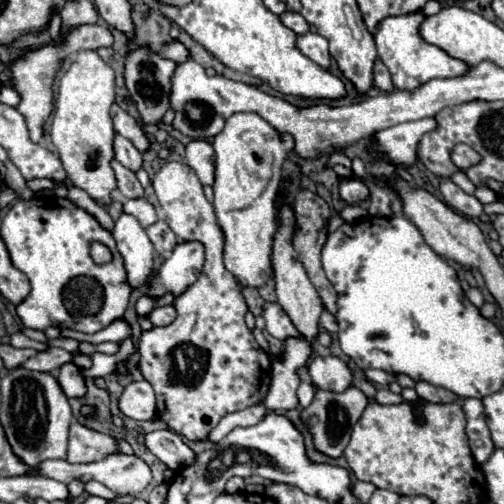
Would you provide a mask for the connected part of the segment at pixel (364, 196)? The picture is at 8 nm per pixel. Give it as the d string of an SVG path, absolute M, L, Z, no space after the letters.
M344 180L344 182L340 182L340 196L344 202L356 204L356 202L368 200L370 190L362 180Z

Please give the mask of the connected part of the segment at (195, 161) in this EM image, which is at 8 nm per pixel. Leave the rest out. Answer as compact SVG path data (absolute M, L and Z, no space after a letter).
M192 140L186 144L186 162L196 172L202 184L214 182L214 150L212 144L206 140Z

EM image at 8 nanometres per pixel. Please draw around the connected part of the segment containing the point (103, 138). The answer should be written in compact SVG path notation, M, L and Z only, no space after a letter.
M80 50L74 54L70 70L60 80L60 90L54 110L52 142L60 154L68 180L88 192L96 202L110 204L110 192L116 178L110 166L114 158L112 138L114 128L110 120L110 106L114 104L114 70L94 50Z

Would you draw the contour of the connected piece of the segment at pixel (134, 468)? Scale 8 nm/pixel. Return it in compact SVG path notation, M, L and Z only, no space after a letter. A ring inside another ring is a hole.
M122 452L116 456L108 456L100 462L92 462L92 464L70 464L66 460L44 460L44 464L40 464L40 468L38 468L38 474L44 474L44 476L54 478L64 484L70 484L72 480L82 480L82 482L98 480L104 486L108 486L110 490L114 490L116 494L138 494L152 480L152 472L146 466L146 462L142 462L138 456L128 456Z

